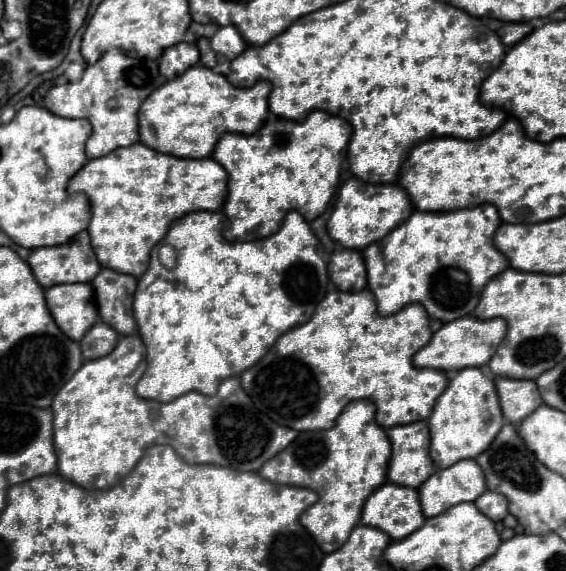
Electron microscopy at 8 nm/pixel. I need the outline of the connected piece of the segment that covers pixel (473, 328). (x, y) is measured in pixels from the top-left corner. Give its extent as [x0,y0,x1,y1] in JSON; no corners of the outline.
[414,316,506,370]

